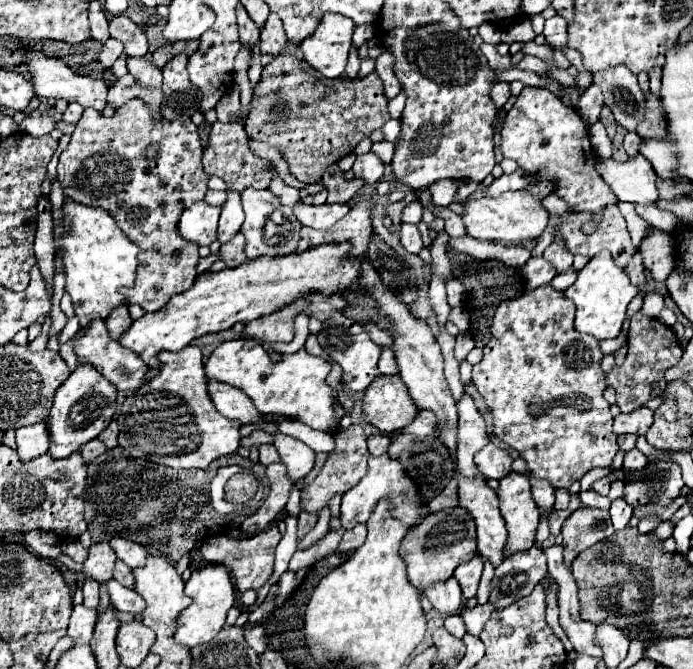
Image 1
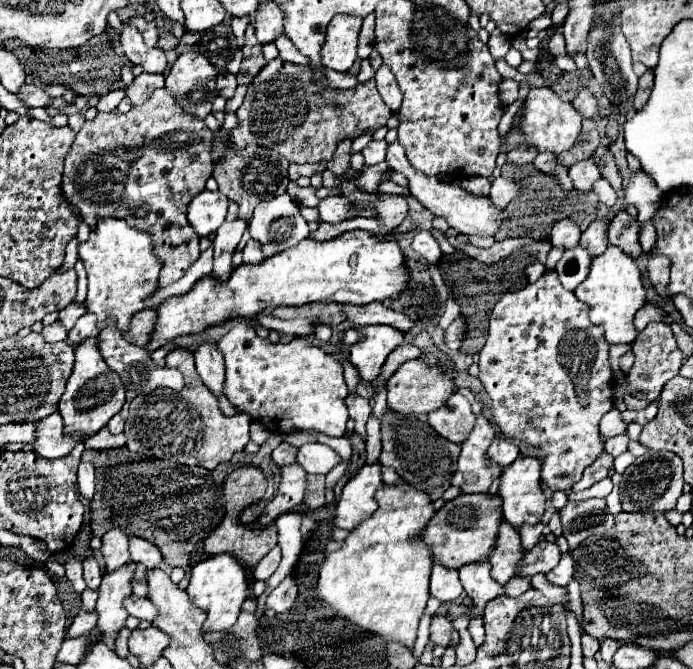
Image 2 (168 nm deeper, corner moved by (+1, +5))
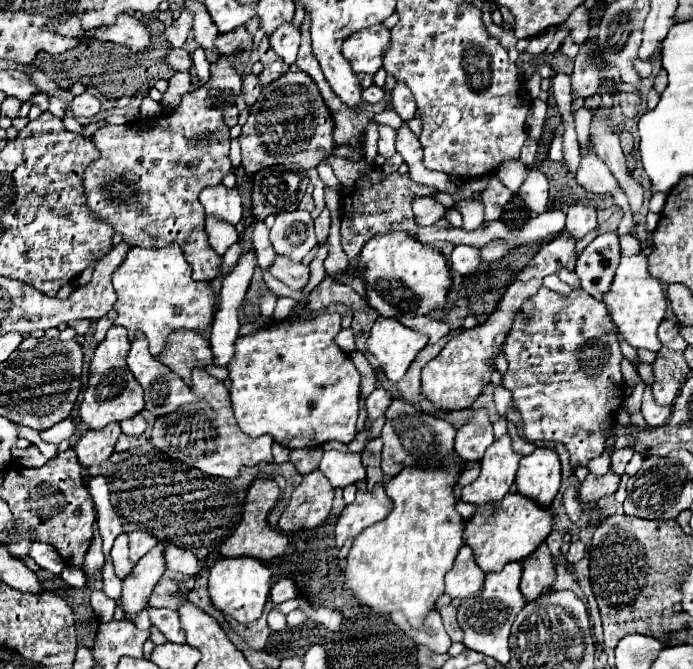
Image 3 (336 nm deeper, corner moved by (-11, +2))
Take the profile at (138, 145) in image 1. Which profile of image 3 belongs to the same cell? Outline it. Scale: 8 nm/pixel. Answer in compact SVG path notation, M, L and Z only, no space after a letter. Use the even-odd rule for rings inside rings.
M196 88L182 96L178 108L164 112L158 118L128 124L106 124L98 128L90 136L90 140L100 150L100 158L84 170L84 192L92 214L108 222L116 234L122 234L122 240L128 246L148 246L152 236L158 238L160 246L178 242L188 264L192 266L194 280L216 278L218 266L222 262L222 258L208 244L204 228L206 214L198 200L198 194L208 186L218 186L222 178L232 172L232 164L228 158L230 128L224 124L222 112L208 106L204 100L206 88Z

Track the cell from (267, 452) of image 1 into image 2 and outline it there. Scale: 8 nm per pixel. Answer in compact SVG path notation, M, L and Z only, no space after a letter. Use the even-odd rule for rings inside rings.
M280 443L280 445L274 449L272 459L274 459L274 463L276 463L278 467L284 467L284 465L296 463L296 453L298 453L296 447L292 447L292 445L288 445L288 443Z

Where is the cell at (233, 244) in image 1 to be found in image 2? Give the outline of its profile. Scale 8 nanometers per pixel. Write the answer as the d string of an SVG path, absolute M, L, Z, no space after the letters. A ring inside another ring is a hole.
M254 239L248 241L248 245L244 247L242 255L244 255L244 263L248 263L248 265L258 265L260 261L266 261L266 255L262 253L260 243L254 241Z

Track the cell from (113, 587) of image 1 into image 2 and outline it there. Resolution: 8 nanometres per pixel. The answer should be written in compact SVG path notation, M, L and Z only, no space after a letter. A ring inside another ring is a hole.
M130 595L124 601L124 607L132 617L138 617L140 621L154 621L156 619L156 605L152 605L152 601L148 601L148 599L140 599L136 595Z

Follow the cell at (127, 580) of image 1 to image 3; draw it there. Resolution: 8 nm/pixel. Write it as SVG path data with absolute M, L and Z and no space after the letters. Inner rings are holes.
M162 576L160 582L156 584L152 596L150 596L150 606L154 608L176 608L178 598L176 594L180 592L178 584L174 580L170 580L168 576Z

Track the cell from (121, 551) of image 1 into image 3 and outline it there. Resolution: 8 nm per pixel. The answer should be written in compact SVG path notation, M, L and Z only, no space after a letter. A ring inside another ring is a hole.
M174 544L164 546L164 560L166 560L166 570L180 572L180 574L186 574L186 576L196 576L200 572L196 556L192 552L180 550Z

